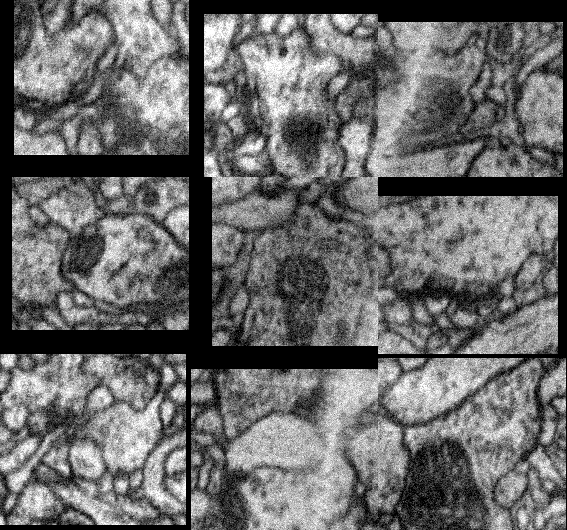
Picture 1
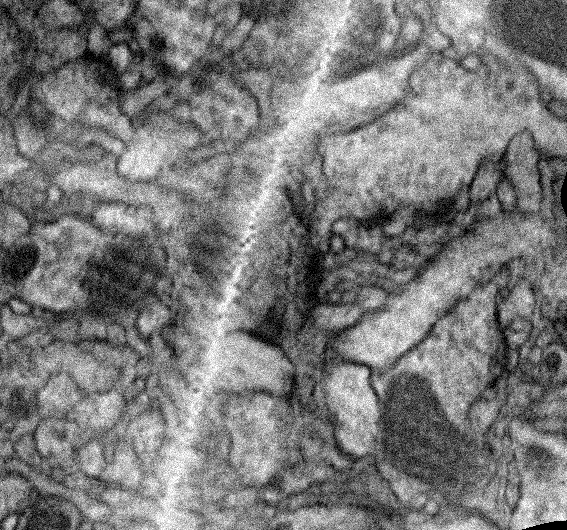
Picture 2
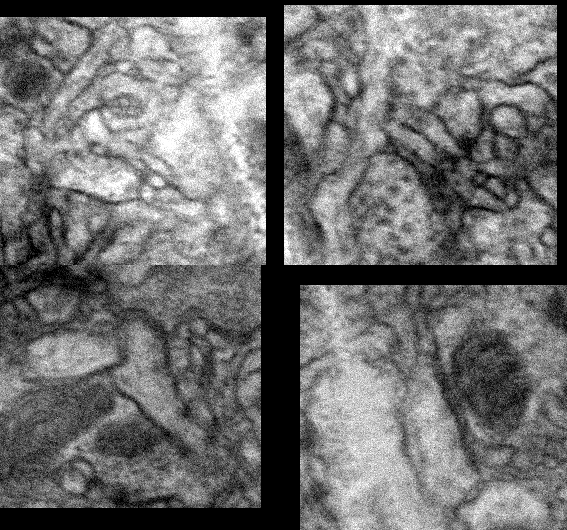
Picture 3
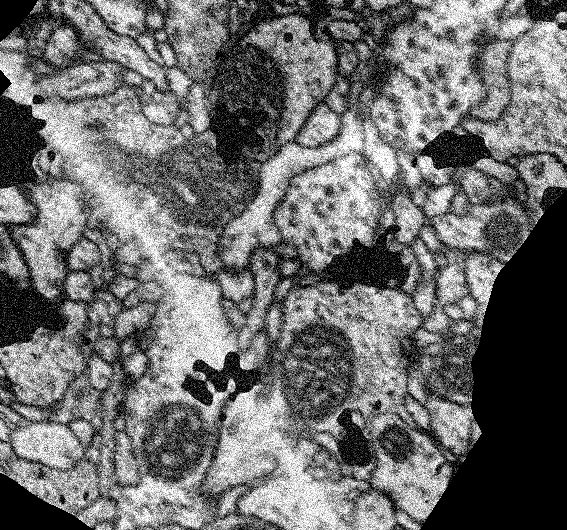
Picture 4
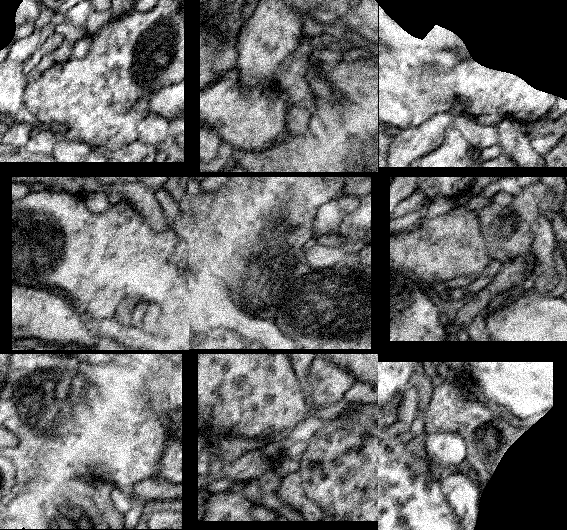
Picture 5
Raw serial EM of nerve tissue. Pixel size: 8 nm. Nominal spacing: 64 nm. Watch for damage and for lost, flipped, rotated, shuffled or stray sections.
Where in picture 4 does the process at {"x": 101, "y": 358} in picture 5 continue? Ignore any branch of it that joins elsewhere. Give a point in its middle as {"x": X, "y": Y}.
{"x": 272, "y": 322}

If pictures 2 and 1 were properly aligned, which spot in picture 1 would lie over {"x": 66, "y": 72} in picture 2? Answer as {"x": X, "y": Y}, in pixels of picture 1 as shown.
{"x": 156, "y": 70}

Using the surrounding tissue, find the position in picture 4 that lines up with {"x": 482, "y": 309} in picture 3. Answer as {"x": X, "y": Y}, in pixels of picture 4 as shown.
{"x": 343, "y": 310}

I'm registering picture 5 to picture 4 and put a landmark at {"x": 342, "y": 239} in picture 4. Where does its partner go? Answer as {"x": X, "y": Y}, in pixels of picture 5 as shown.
{"x": 220, "y": 399}

